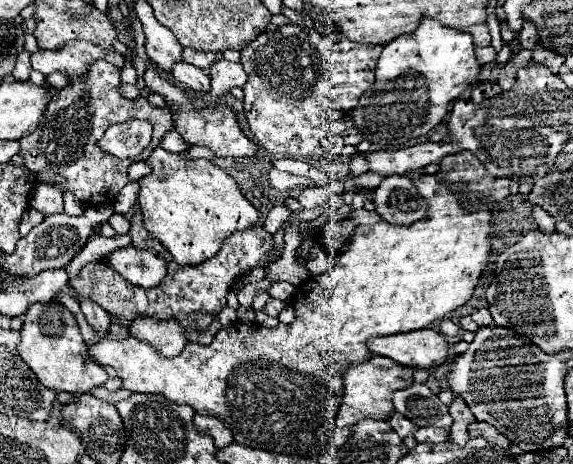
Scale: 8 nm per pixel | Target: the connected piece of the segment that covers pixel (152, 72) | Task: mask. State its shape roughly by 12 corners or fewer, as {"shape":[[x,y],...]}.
{"shape":[[154,64],[144,82],[178,106],[174,128],[216,156],[254,156],[228,106],[192,106]]}

